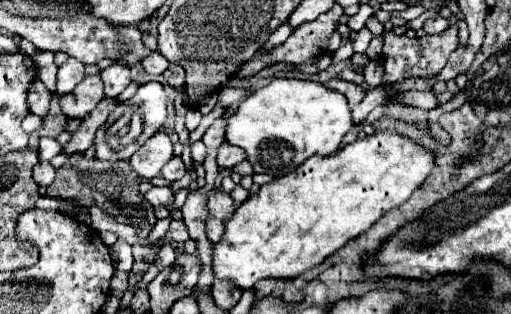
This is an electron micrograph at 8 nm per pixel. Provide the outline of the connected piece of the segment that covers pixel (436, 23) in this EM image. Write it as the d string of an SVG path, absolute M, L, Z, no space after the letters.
M434 16L434 18L428 18L424 22L424 32L426 34L442 34L446 28L448 28L448 20L442 18L442 16Z

